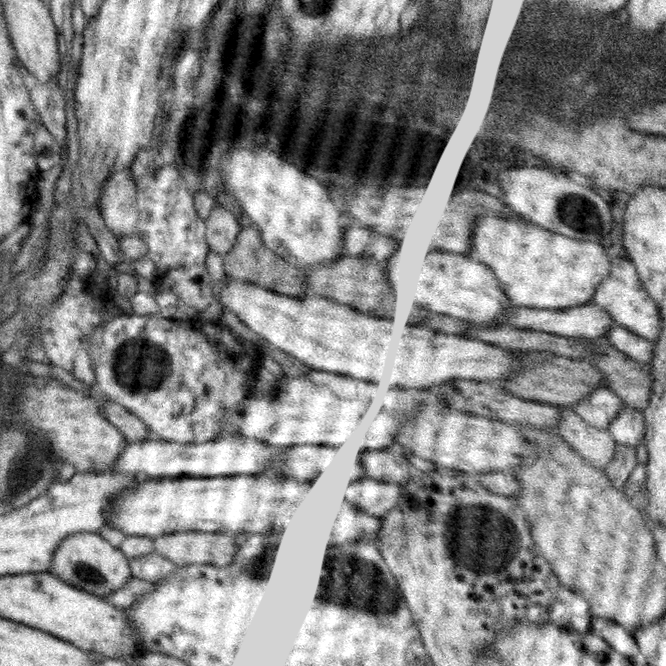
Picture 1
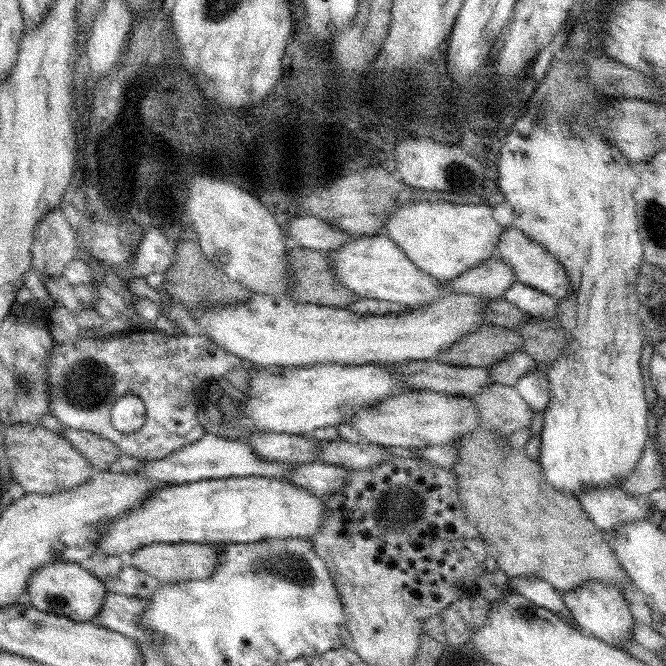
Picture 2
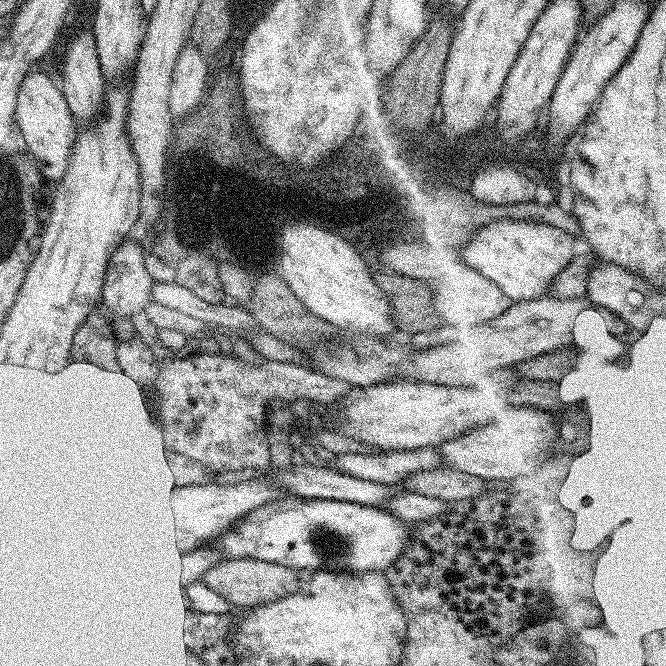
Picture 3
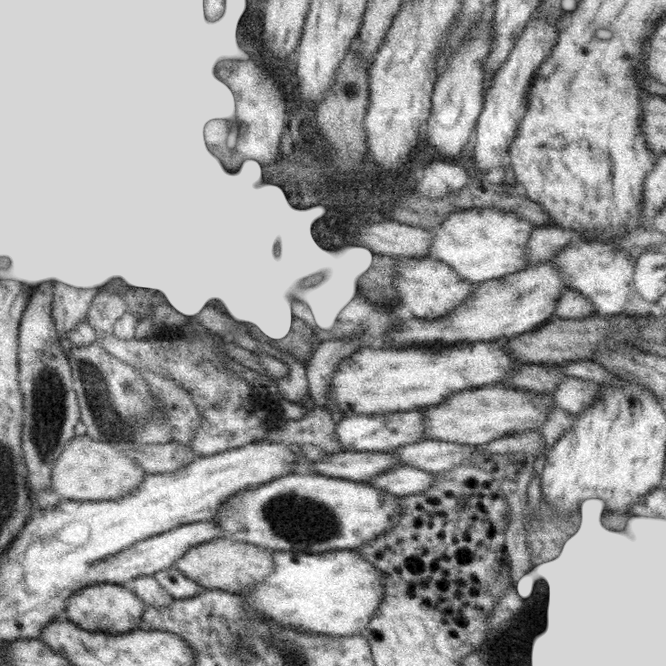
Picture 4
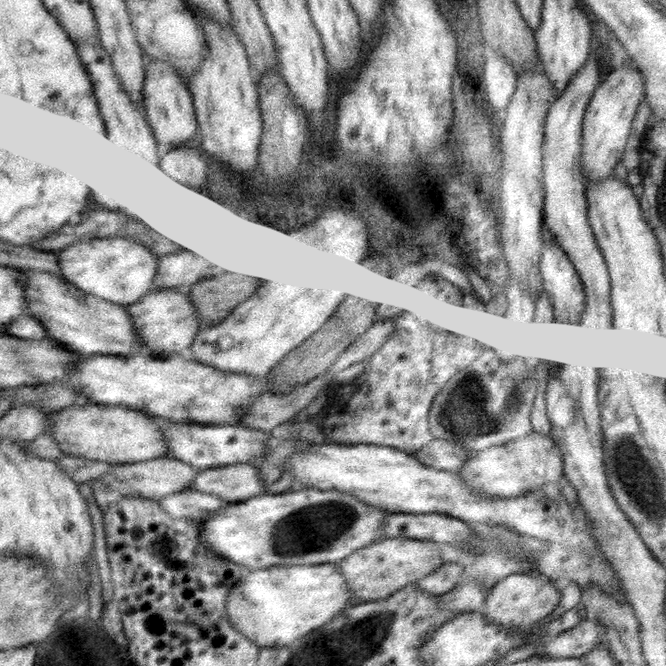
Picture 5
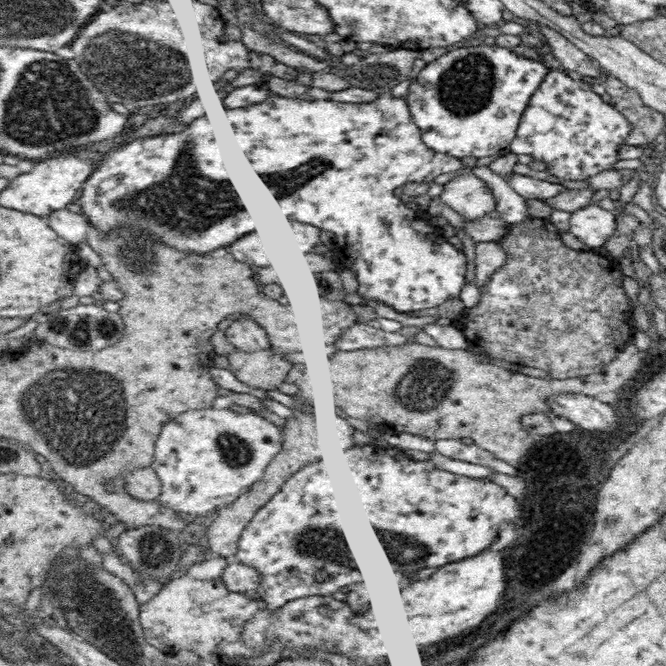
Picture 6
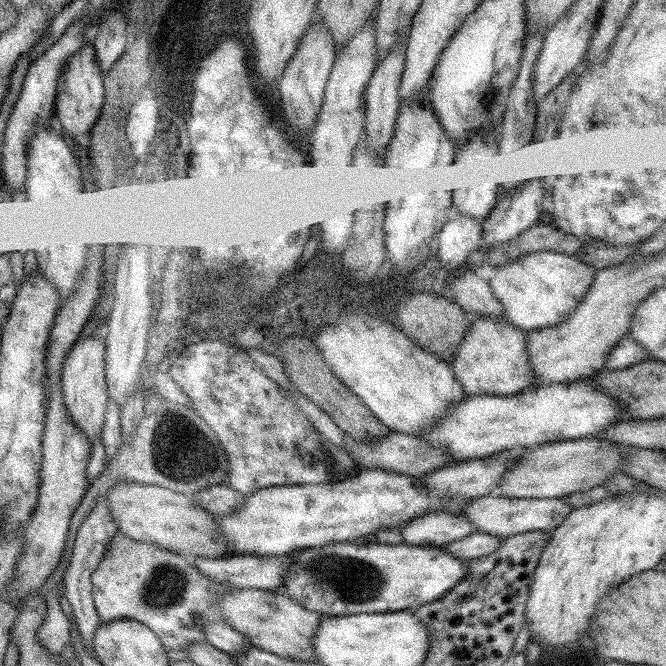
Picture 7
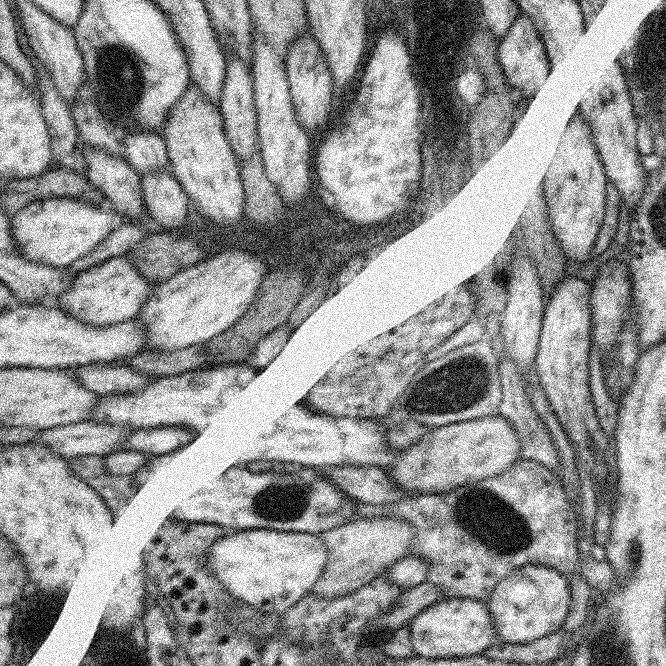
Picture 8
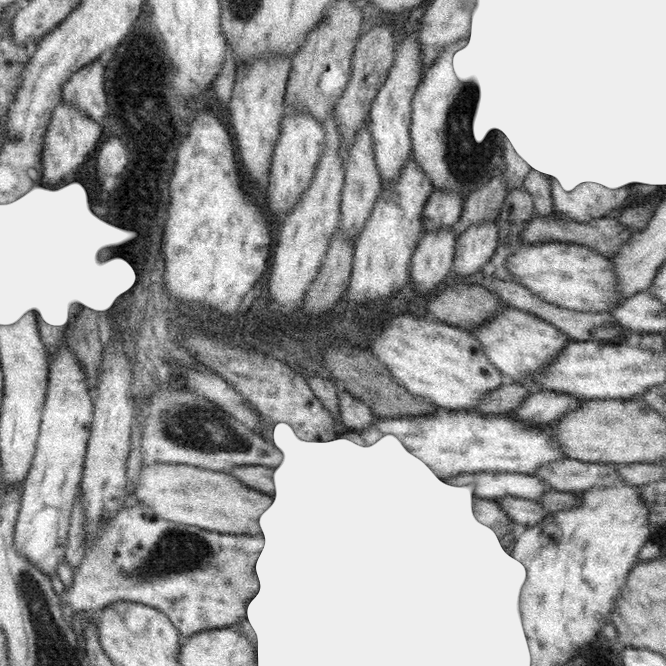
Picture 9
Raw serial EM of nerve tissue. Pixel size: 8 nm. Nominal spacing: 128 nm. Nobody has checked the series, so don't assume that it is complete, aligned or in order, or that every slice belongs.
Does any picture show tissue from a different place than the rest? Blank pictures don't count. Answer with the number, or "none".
6

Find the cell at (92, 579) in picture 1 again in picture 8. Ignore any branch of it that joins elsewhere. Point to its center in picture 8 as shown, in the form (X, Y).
(530, 606)

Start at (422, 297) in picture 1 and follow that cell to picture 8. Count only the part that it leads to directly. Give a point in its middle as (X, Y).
(108, 294)

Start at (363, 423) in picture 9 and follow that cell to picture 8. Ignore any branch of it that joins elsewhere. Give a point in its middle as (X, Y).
(269, 350)

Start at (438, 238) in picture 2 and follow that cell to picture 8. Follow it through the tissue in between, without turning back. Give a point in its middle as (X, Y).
(53, 233)

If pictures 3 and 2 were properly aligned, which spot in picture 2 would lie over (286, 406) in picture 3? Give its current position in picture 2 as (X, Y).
(220, 384)

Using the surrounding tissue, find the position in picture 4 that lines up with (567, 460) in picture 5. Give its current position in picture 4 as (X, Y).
(57, 473)

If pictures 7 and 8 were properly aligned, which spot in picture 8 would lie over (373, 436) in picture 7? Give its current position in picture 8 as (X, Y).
(246, 336)

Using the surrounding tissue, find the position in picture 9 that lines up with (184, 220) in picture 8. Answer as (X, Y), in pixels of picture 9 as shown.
(423, 263)

